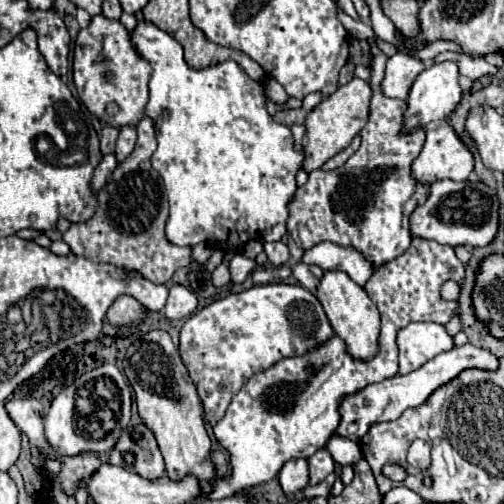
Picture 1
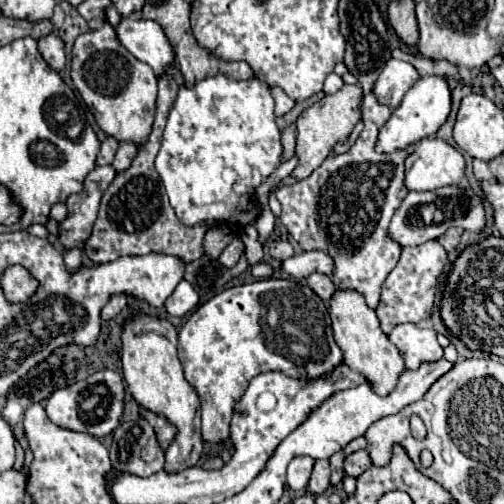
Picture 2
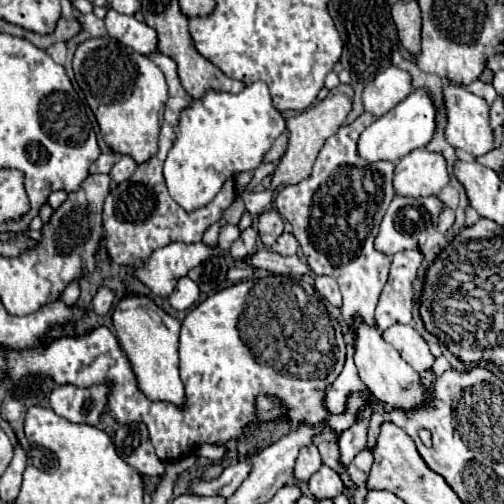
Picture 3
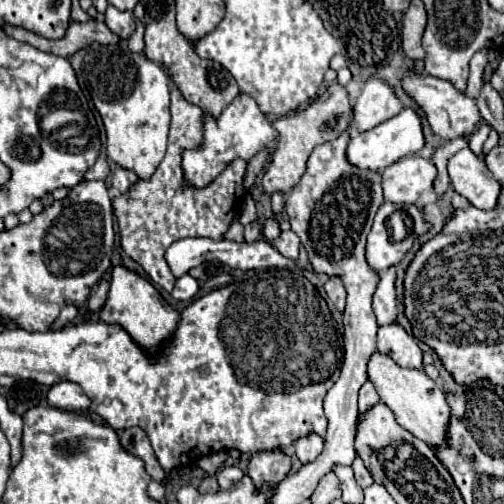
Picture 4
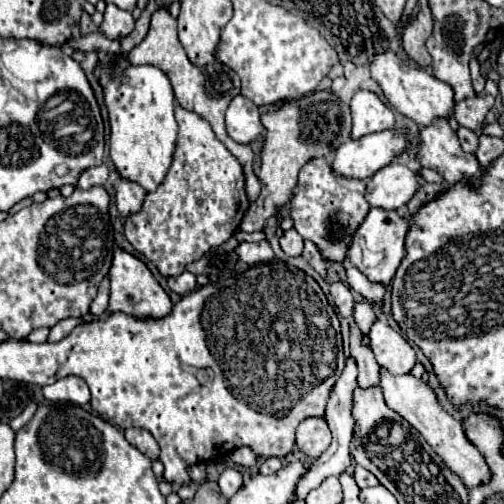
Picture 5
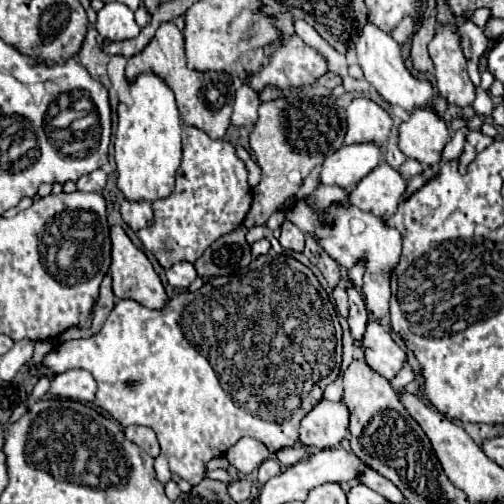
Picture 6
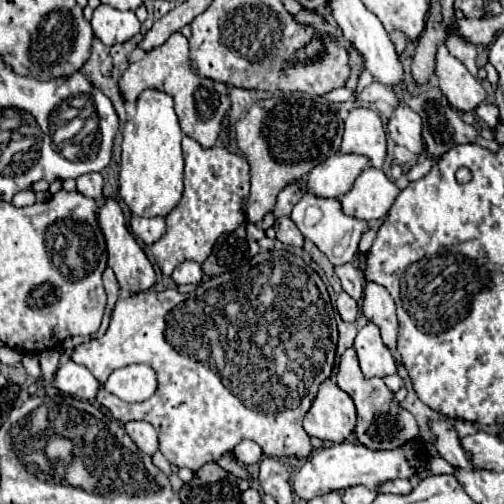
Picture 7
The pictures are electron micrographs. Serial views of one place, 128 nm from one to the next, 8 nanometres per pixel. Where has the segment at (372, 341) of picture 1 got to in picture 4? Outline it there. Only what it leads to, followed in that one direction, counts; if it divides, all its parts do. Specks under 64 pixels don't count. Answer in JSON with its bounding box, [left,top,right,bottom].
[368,352,450,446]

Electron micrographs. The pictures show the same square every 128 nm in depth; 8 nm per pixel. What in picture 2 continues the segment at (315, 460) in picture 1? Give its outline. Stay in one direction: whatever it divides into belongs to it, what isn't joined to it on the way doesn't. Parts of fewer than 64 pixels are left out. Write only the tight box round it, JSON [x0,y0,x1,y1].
[308,460,330,496]

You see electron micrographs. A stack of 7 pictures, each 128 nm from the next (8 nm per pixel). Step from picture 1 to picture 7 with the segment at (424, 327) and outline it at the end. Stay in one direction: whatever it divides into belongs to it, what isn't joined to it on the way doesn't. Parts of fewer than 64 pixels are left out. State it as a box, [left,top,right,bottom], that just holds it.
[354,322,396,378]

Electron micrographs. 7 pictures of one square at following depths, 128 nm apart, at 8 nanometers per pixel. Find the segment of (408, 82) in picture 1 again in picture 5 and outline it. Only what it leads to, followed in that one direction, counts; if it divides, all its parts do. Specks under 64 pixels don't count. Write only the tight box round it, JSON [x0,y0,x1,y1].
[350,90,394,138]

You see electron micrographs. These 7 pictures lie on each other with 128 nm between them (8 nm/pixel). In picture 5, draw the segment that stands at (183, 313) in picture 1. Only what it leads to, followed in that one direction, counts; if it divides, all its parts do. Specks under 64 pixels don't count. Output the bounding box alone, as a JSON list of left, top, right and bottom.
[168,272,196,296]

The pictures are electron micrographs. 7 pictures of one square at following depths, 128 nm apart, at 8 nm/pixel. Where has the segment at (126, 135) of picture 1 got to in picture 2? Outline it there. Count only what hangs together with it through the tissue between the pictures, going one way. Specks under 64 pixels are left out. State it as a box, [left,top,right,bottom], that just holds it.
[112,142,138,172]

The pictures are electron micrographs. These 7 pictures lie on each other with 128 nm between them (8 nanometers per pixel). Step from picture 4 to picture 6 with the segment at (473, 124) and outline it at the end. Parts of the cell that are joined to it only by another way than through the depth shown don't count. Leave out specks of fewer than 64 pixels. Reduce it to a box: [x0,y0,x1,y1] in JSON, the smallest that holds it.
[356,22,436,110]

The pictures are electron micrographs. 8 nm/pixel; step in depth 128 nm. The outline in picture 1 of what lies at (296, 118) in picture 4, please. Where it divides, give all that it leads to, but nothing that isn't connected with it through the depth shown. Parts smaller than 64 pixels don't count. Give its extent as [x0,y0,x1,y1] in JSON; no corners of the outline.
[302,80,370,172]

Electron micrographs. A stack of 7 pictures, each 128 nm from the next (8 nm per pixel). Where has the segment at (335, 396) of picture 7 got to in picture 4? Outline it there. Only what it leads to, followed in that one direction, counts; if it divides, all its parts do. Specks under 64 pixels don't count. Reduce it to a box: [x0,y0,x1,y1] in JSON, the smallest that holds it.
[296,434,324,464]

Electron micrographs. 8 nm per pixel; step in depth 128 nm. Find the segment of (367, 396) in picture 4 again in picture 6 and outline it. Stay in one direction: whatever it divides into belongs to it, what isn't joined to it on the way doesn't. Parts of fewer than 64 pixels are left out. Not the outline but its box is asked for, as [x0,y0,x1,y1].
[346,284,368,346]

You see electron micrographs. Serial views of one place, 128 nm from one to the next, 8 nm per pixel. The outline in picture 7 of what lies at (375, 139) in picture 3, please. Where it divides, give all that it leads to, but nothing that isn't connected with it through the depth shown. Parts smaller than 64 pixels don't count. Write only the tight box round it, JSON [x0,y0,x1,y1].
[308,154,370,200]

